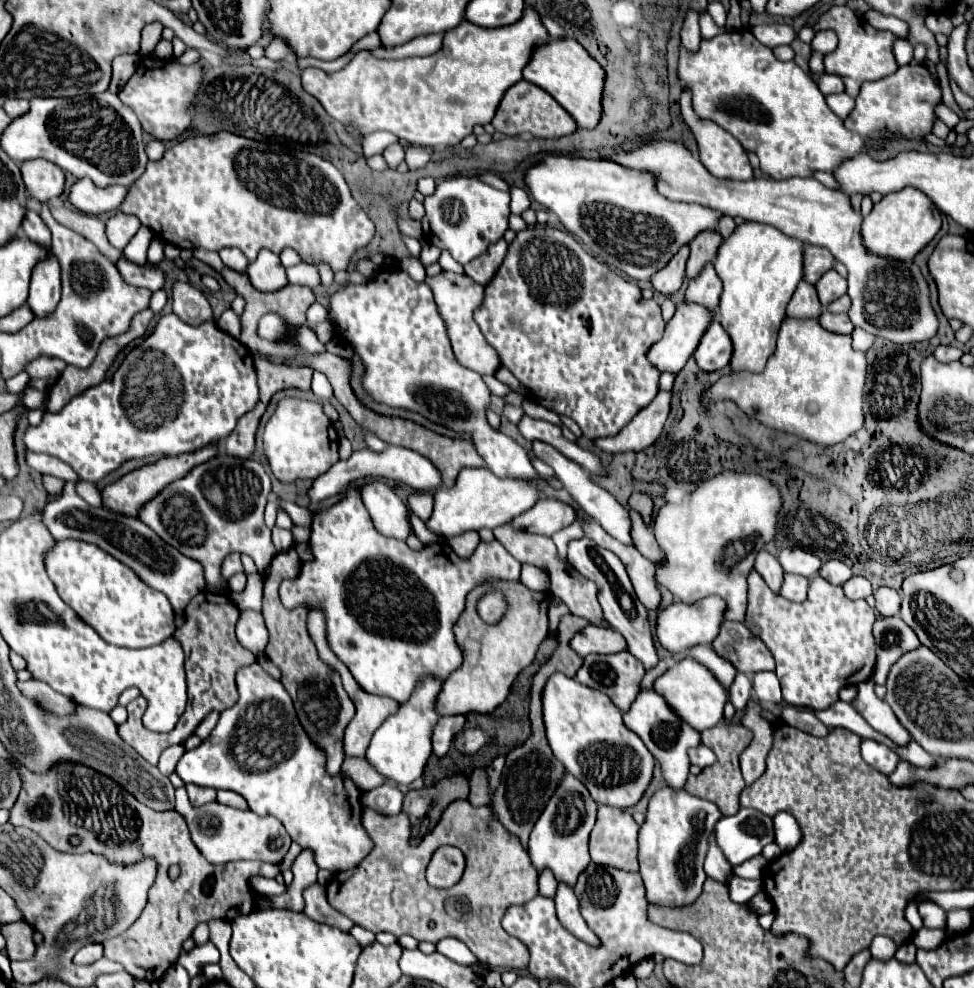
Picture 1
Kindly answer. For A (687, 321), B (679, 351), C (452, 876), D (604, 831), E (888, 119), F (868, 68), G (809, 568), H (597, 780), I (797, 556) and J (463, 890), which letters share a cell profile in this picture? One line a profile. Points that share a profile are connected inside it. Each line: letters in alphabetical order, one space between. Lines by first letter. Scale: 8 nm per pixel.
A B
C
D
E
F
G I
H
J

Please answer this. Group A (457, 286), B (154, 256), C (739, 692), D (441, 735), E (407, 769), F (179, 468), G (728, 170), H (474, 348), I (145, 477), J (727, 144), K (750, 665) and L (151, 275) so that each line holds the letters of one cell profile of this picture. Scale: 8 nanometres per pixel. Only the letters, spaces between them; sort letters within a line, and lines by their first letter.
A H
B
C
D
E
F I
G J
K
L

